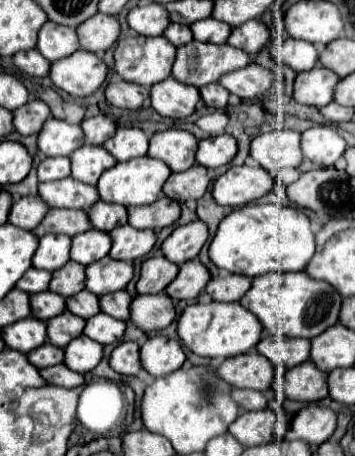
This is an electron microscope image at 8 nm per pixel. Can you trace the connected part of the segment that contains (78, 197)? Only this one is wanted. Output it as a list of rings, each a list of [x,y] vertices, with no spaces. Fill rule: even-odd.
[[[65,177],[51,183],[39,183],[39,195],[49,207],[83,209],[83,211],[89,211],[91,205],[99,201],[99,193],[95,187],[85,185],[73,177]]]

